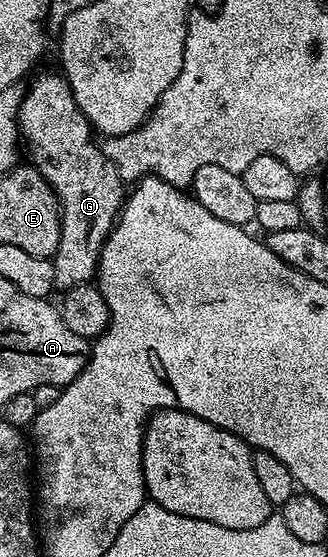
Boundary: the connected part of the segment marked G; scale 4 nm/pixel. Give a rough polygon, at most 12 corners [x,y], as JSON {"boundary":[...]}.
{"boundary":[[62,72],[19,136],[61,210],[55,283],[88,284],[125,200]]}

